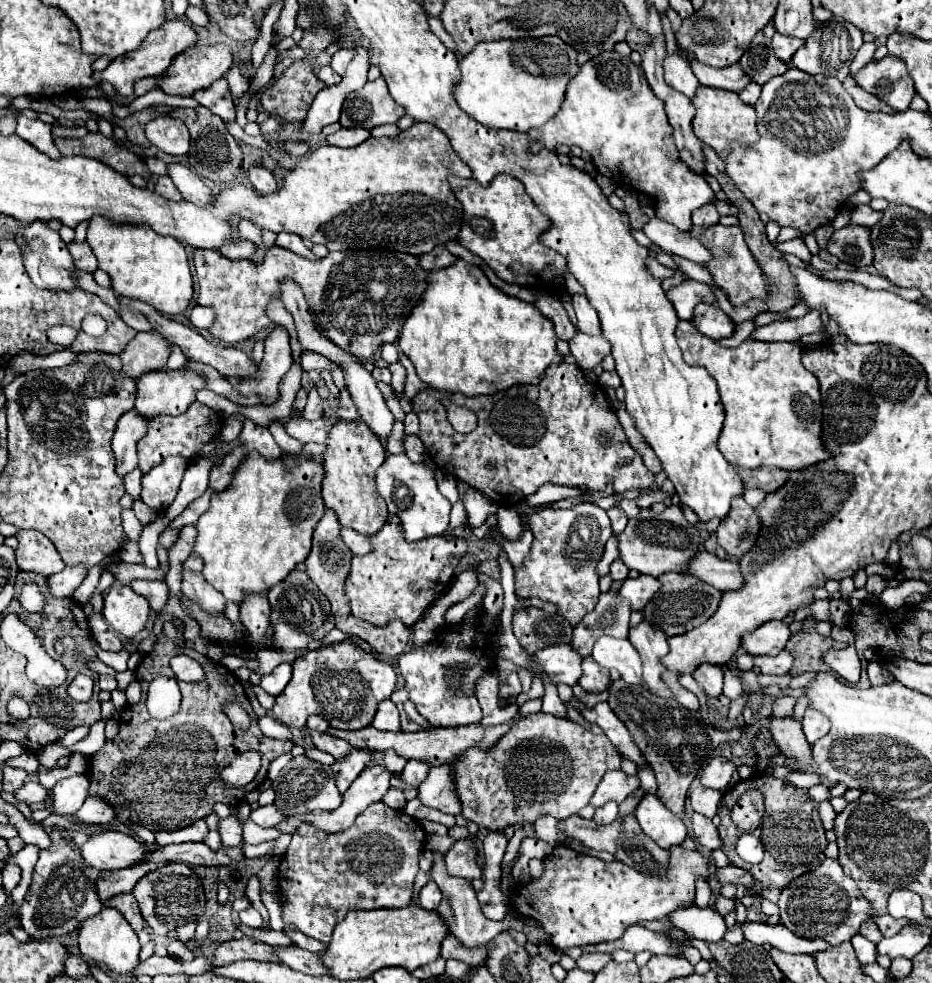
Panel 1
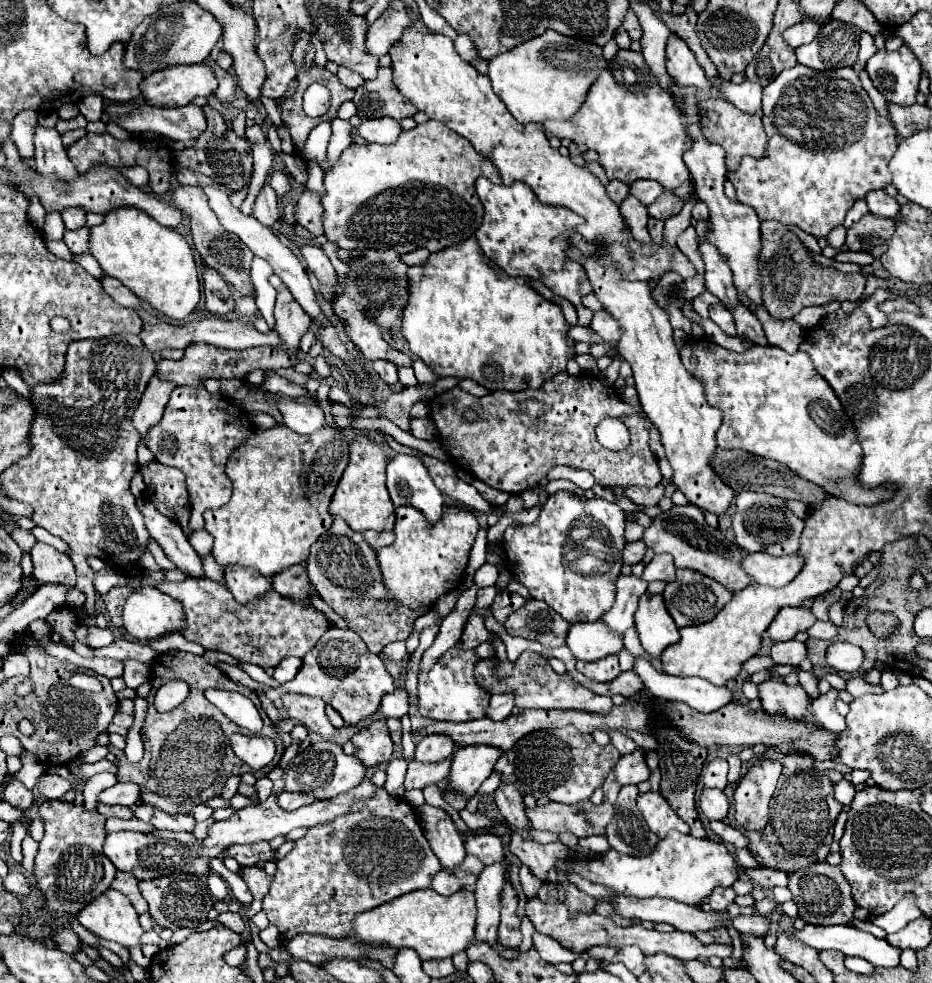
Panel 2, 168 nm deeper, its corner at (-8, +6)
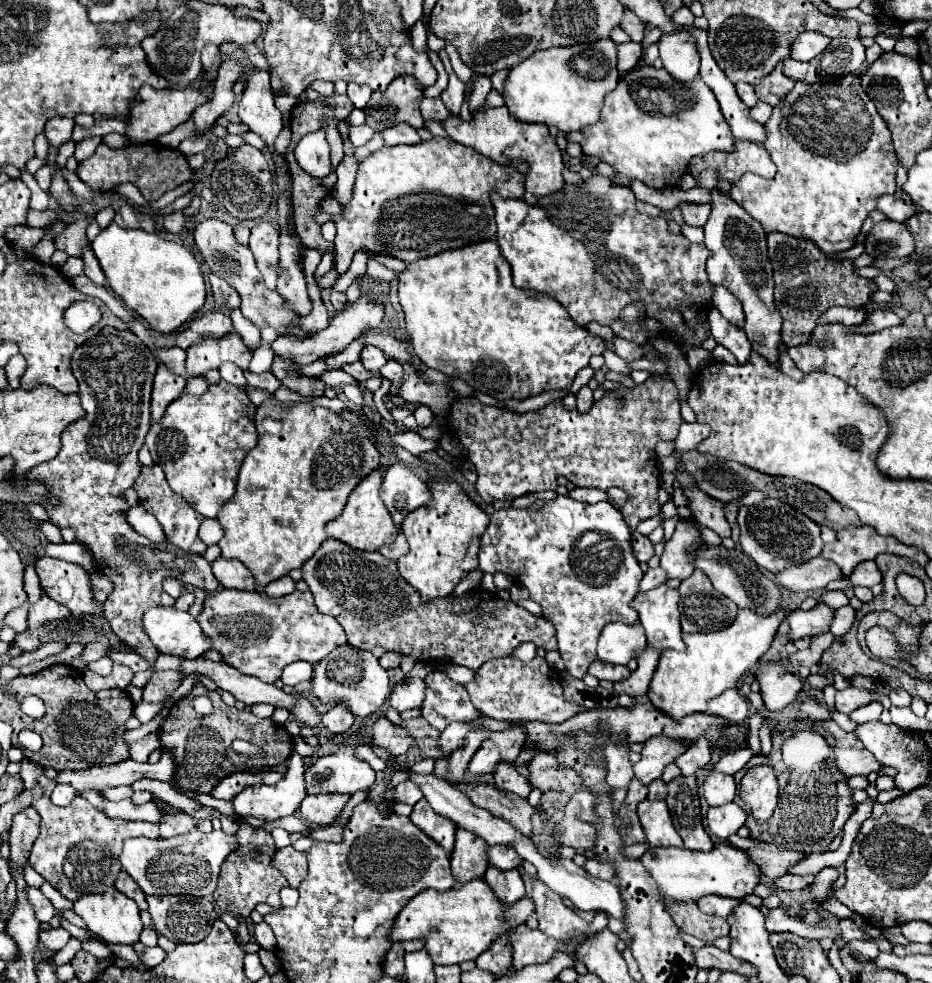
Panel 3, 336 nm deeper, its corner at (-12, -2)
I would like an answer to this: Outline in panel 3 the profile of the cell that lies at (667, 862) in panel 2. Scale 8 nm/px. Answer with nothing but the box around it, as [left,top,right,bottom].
[640,844,758,902]

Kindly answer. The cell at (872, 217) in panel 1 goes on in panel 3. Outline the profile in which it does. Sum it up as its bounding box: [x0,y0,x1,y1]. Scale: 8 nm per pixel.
[878,194,914,222]

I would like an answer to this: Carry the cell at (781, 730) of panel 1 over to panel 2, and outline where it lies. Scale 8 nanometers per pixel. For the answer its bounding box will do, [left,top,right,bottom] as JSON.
[758,674,810,720]

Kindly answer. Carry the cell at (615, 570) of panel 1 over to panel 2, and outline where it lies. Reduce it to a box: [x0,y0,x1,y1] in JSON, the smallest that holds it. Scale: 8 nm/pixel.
[624,540,646,566]

